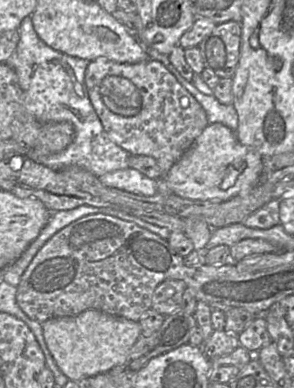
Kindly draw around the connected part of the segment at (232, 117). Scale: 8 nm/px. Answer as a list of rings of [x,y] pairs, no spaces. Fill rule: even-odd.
[[[156,54],[155,60],[161,62],[177,79],[177,81],[200,103],[206,112],[209,124],[221,123],[236,133],[238,114],[233,106],[222,104],[214,95],[201,93],[190,81],[185,80],[171,64],[168,55]]]

